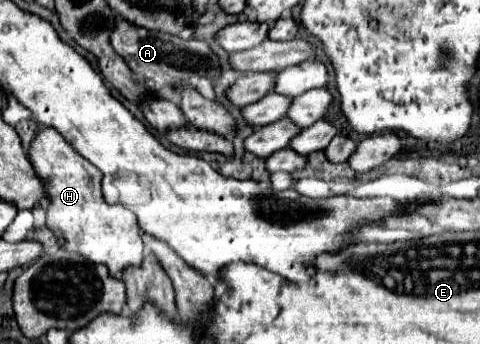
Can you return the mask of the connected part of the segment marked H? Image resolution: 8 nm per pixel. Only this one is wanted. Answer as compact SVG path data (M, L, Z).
M42 128L32 142L30 158L46 190L46 228L54 232L58 244L94 264L104 264L110 276L120 276L130 266L142 264L142 238L136 214L120 204L108 204L100 192L100 172L88 164L56 132Z

